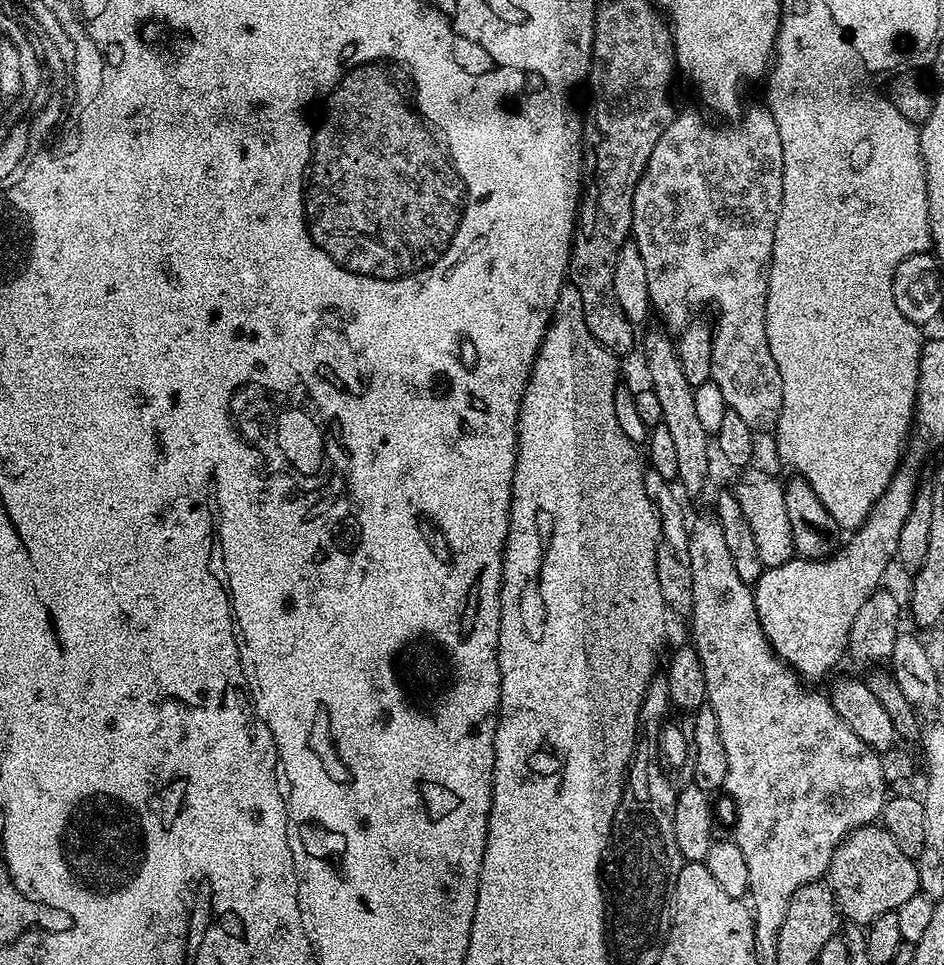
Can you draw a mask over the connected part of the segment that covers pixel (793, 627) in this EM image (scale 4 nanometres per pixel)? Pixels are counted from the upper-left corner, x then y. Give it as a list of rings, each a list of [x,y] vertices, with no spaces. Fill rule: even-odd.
[[[907,466],[901,467],[864,523],[855,529],[849,535],[852,537],[849,540],[847,537],[846,542],[841,543],[832,555],[825,560],[793,558],[787,560],[784,565],[765,567],[764,573],[757,578],[752,588],[752,597],[758,610],[762,634],[766,634],[777,656],[805,681],[822,679],[840,659],[845,659],[850,626],[854,626],[854,618],[858,618],[858,610],[862,610],[866,598],[870,598],[870,594],[874,594],[881,587],[880,579],[883,578],[888,563],[896,560],[898,534],[902,534],[902,526],[910,515],[917,491],[915,470]]]

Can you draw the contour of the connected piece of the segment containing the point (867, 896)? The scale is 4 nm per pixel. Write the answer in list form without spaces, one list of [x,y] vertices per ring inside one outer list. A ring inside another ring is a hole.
[[[873,822],[855,828],[852,833],[834,850],[834,858],[828,867],[827,883],[832,885],[832,892],[836,895],[836,906],[839,915],[845,921],[861,926],[867,926],[878,914],[894,912],[902,906],[902,902],[914,898],[920,892],[920,879],[916,869],[916,860],[902,854],[898,850],[898,842],[890,838],[890,834],[879,823]]]

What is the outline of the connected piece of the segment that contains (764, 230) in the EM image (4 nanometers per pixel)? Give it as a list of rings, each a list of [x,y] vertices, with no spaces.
[[[767,107],[752,108],[745,111],[729,128],[711,128],[696,112],[677,111],[672,120],[662,130],[662,138],[654,146],[650,158],[646,162],[643,174],[634,190],[634,206],[632,207],[631,239],[635,240],[638,251],[642,254],[643,265],[646,266],[649,282],[649,298],[655,315],[660,315],[663,327],[669,333],[679,334],[688,327],[699,308],[707,304],[716,307],[716,324],[712,333],[712,374],[711,383],[722,390],[722,398],[726,398],[728,411],[739,414],[757,434],[771,433],[778,422],[778,414],[782,414],[782,374],[778,374],[778,366],[774,366],[774,354],[770,354],[770,346],[766,342],[766,294],[768,293],[768,271],[774,250],[774,226],[778,226],[778,214],[782,206],[782,138],[778,138],[778,126],[768,113]]]

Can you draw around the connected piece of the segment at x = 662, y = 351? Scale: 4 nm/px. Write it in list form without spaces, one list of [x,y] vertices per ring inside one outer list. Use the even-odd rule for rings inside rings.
[[[657,326],[642,336],[642,351],[645,354],[652,389],[654,394],[658,394],[658,402],[662,405],[663,424],[666,426],[666,430],[670,430],[670,438],[674,441],[674,450],[678,457],[676,480],[686,491],[700,492],[708,480],[710,434],[706,430],[702,430],[700,425],[694,407],[694,387],[686,382],[682,363],[679,362],[677,345],[663,327]]]

